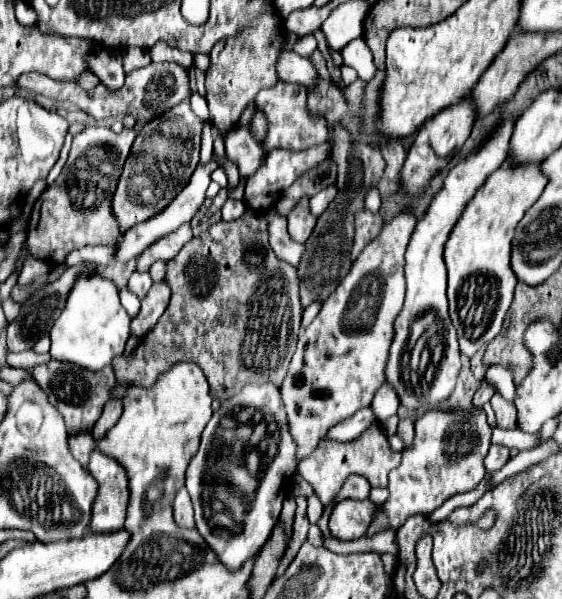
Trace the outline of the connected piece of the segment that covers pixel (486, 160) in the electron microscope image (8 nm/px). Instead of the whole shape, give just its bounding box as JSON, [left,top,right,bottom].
[385,122,513,408]

